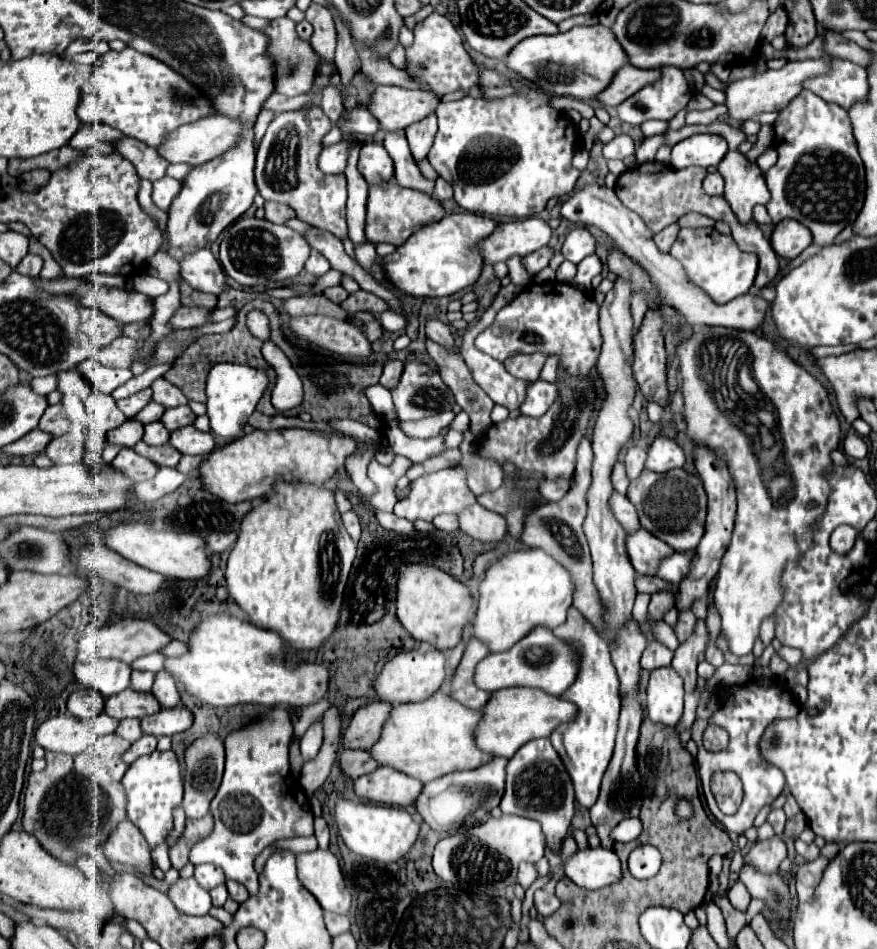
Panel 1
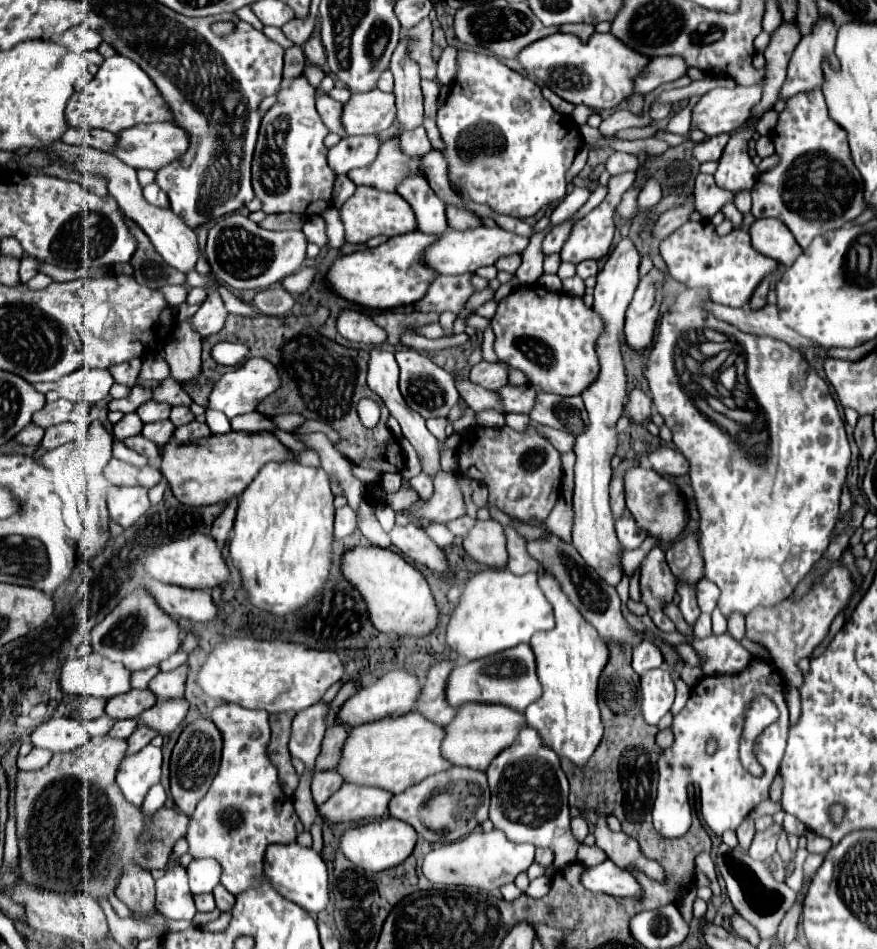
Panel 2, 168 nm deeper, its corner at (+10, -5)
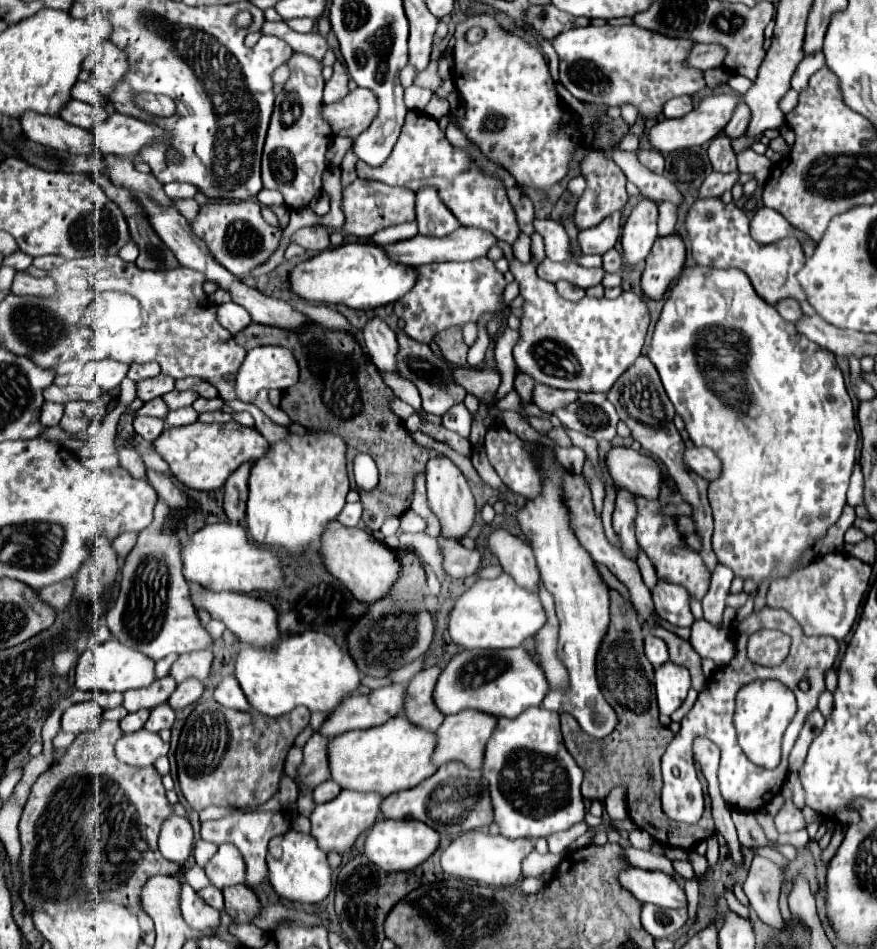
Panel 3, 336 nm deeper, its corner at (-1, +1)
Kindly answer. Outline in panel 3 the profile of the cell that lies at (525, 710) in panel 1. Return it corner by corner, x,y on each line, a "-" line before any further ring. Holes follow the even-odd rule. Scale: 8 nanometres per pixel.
461,711
461,713
445,717
441,727
435,731
437,747
433,751
433,765
439,767
439,765
449,763
449,761
461,761
465,767
479,769
483,765
485,743
491,737
495,725
497,725
497,717
485,715
481,711

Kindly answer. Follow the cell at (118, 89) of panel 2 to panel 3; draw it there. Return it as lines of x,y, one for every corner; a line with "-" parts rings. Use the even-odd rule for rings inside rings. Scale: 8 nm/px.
103,41
101,49
103,49
103,57
93,67
89,83
97,91
101,91
103,95
107,95
117,85
117,81
123,77
123,73
127,71
129,63
127,63
125,53
121,49
117,49
111,41

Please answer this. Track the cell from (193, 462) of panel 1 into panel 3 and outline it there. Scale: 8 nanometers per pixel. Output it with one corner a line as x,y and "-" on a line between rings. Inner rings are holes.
162,499
155,505
153,523
139,531
137,543
125,557
121,569
121,589
113,607
107,611
107,627
123,645
149,655
153,661
169,653
193,653
213,645
211,635
201,625
191,603
189,583
181,571
181,545
173,531
167,531
169,505

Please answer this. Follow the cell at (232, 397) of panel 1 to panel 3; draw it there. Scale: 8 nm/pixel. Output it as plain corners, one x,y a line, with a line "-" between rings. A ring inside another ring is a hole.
285,347
251,349
237,375
237,397
251,403
261,389
289,389
299,379
299,365

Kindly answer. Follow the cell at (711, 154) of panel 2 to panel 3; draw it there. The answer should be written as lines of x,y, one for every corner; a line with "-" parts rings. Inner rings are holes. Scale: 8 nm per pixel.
739,103
733,111
731,121
725,125
725,135
737,139
747,131
747,125
749,125
749,107
745,107
745,103

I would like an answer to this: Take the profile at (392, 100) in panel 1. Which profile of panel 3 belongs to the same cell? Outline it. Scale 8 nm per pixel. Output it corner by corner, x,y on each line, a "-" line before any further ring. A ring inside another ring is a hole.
357,87
337,103
323,103
321,115
329,121
333,135
355,139
371,125
377,109
377,97
369,89

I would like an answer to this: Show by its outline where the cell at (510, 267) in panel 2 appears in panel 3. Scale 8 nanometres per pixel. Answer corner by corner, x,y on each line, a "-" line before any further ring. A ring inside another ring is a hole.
407,111
401,135
383,165
369,167
367,163
357,161
355,169
357,177
361,179
375,179
387,185
407,187
411,191
417,191
421,187
437,187
441,201
449,207
449,211
459,219
463,227
491,231
495,237
507,243
513,243
519,235
515,211
507,199
507,189
503,181
497,175
485,173
469,155
469,151
451,145
439,123
423,111

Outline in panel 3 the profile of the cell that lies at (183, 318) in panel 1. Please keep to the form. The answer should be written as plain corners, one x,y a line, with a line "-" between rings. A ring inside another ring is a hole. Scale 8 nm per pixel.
223,303
219,305
219,323
223,327
235,327
233,333
243,331
251,323
251,315
237,303

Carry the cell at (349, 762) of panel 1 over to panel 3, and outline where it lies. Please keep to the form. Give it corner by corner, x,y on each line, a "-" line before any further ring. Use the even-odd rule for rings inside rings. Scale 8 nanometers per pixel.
329,779
329,781
321,783
321,785
313,791
313,801
319,805
319,803
325,803
325,801
335,799
339,793
341,793
341,787
339,787
335,781

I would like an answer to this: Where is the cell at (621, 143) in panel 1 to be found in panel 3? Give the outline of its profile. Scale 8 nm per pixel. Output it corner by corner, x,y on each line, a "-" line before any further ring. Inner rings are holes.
655,149
639,151
639,161
641,161
647,169
651,169
653,173
663,173
663,169
665,169
665,159
663,159
663,155
661,155
659,151
655,151

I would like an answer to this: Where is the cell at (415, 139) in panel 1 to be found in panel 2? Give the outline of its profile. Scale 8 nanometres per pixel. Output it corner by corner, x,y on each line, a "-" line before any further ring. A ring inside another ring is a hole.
400,39
392,61
390,71
394,73
394,95
398,107
398,121
402,125
400,133
414,131
424,121
424,99
420,91
420,73
418,65
408,57
406,39

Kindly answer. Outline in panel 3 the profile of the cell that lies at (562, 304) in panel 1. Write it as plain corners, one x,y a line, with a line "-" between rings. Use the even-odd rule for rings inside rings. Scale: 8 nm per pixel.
515,257
509,261
511,273
521,285
521,297
525,299
523,305
523,319
521,319
521,339
513,349
513,357
517,367
533,377
537,383
555,387
555,389
573,389
581,393
607,393
613,383
621,377
621,373
627,371
627,367
641,355
645,335
651,323
651,313
647,307
647,301
643,295
637,295
633,291
623,291
617,299
593,299
585,297
579,303
571,303
563,297
559,297
553,283
547,283
537,277
535,267
529,263
521,263

